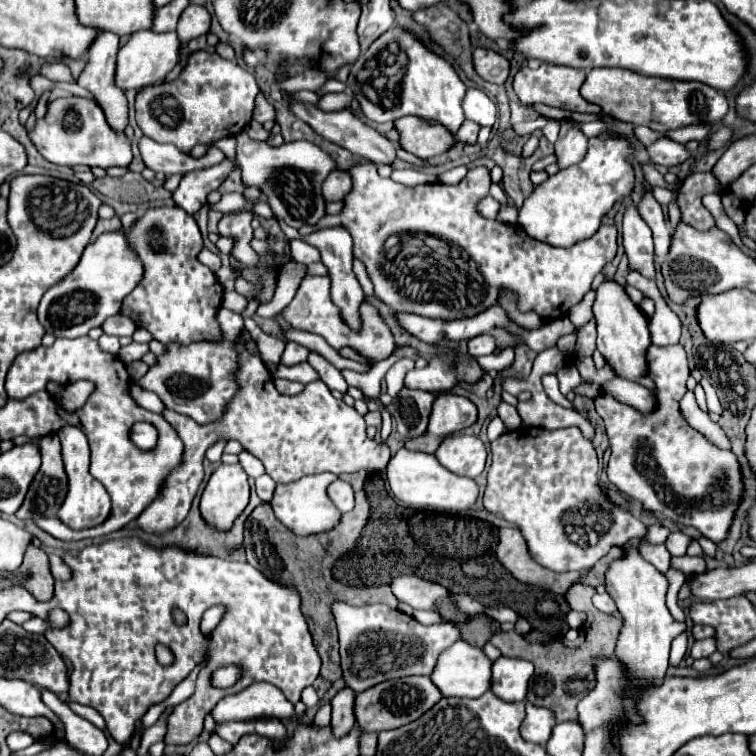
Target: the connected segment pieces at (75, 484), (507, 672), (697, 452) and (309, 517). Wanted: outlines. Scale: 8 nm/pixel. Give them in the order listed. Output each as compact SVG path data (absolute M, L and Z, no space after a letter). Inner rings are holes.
M63 426L57 432L57 436L61 440L63 464L65 464L65 472L67 472L67 478L69 478L67 496L65 496L57 516L69 528L77 528L79 530L79 528L97 526L109 516L109 494L105 492L103 484L89 474L89 444L87 444L87 438L77 426Z
M497 658L491 668L491 692L505 700L517 702L527 694L527 684L533 674L533 664L521 658Z
M649 346L647 358L649 376L659 392L659 408L651 414L639 414L611 396L598 396L594 400L611 446L607 464L609 482L625 496L639 500L643 508L661 512L673 522L693 526L717 544L727 536L739 504L739 464L729 450L713 446L703 434L693 430L679 412L679 400L687 392L687 354L683 346Z
M313 474L313 476L303 476L301 480L277 486L275 496L271 500L275 516L299 536L309 536L309 534L317 534L333 528L339 522L341 512L327 498L325 490L327 490L327 484L331 484L335 478L337 478L335 474Z

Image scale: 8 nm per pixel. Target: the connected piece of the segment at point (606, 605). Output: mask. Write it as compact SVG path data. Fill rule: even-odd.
M595 594L593 596L593 606L605 614L615 614L617 612L617 606L613 604L611 596L609 594Z

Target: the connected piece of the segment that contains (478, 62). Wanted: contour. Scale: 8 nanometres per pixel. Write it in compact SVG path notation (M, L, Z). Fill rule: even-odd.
M475 48L473 50L473 68L475 72L491 84L505 84L507 76L509 76L509 62L507 58L499 56L493 50L485 50L485 48Z

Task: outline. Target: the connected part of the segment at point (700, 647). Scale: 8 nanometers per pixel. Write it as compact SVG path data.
M705 638L705 640L697 640L691 648L691 656L693 658L703 658L703 656L711 656L717 650L717 640L715 638Z

